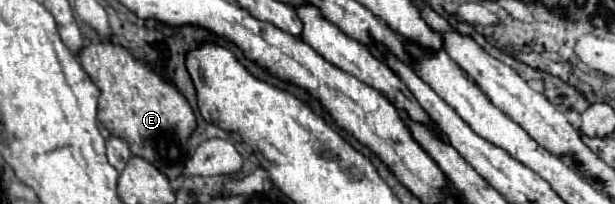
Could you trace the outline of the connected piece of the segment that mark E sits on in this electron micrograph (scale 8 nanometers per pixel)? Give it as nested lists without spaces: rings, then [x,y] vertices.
[[[112,42],[88,44],[78,58],[100,90],[100,124],[112,136],[126,140],[134,156],[150,160],[150,164],[154,164],[168,180],[182,176],[188,158],[188,138],[196,128],[196,118],[178,88]]]

